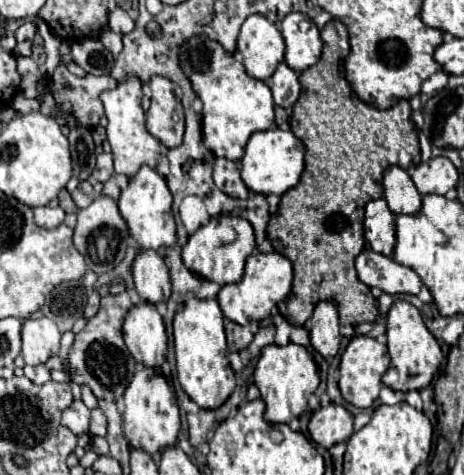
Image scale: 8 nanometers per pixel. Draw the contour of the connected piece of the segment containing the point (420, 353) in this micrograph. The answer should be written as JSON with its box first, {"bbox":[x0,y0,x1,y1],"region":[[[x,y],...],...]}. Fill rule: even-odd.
{"bbox":[382,301,444,391],"region":[[[394,301],[390,313],[388,313],[388,353],[392,357],[392,363],[386,371],[386,375],[382,377],[382,383],[388,385],[390,389],[398,389],[398,391],[410,391],[410,389],[424,389],[432,383],[444,353],[436,341],[436,337],[428,331],[428,327],[424,325],[424,319],[420,315],[420,311],[408,303],[408,301]]]}

